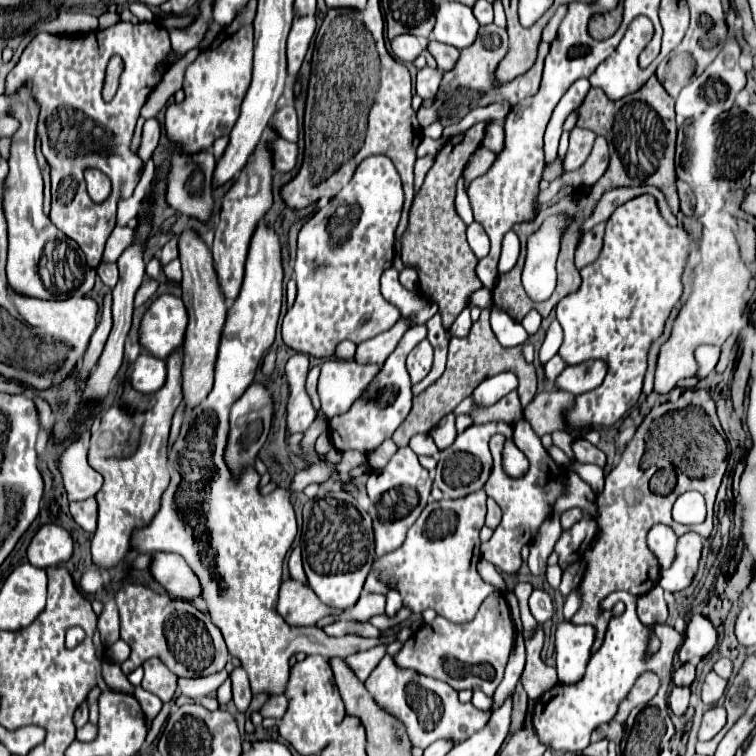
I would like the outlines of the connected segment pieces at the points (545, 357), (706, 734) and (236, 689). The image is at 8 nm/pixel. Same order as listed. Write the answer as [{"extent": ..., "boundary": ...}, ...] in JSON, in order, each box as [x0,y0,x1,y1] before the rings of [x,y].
[{"extent":[539,321,563,363],"boundary":[[[553,321],[549,331],[547,331],[547,337],[545,337],[545,343],[541,345],[541,351],[539,351],[539,361],[541,363],[547,363],[561,347],[563,343],[563,329],[559,325],[559,321]]]},{"extent":[699,705,725,741],"boundary":[[[715,705],[703,715],[703,723],[699,729],[699,741],[709,741],[713,739],[725,725],[725,707]]]},{"extent":[231,667,251,713],"boundary":[[[237,667],[231,672],[232,700],[239,713],[245,713],[249,703],[251,703],[251,689],[249,689],[249,679],[243,667]]]}]

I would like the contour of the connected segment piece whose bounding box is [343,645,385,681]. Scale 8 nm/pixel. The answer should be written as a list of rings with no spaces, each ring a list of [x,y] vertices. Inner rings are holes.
[[[377,647],[377,649],[369,649],[369,651],[361,651],[361,653],[353,653],[349,657],[345,657],[343,661],[347,663],[347,667],[357,675],[359,681],[365,681],[369,677],[369,673],[377,667],[377,663],[381,661],[381,657],[385,655],[385,647]]]

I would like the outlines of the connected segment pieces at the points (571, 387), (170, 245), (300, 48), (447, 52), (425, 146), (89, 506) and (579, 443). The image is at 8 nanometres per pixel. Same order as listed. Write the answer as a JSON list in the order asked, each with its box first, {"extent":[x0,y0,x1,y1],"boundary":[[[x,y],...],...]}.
[{"extent":[555,361,607,395],"boundary":[[[587,361],[587,363],[567,367],[557,377],[555,383],[563,391],[569,391],[573,395],[581,395],[581,393],[597,389],[603,383],[605,373],[607,373],[607,365],[603,361]]]},{"extent":[160,239,179,266],"boundary":[[[171,239],[161,250],[160,264],[161,266],[167,265],[173,259],[176,259],[179,255],[178,239]]]},{"extent":[287,17,315,77],"boundary":[[[299,17],[293,21],[293,27],[287,37],[287,75],[295,77],[305,53],[309,49],[311,37],[315,33],[315,17]]]},{"extent":[427,39,459,71],"boundary":[[[431,39],[429,45],[427,45],[427,51],[435,57],[437,67],[439,67],[441,71],[445,71],[445,69],[453,69],[453,65],[457,63],[457,53],[459,53],[459,49],[451,47],[451,45],[443,45],[443,43]]]},{"extent":[417,137,445,157],"boundary":[[[423,137],[421,139],[421,143],[419,143],[419,147],[417,147],[417,157],[425,157],[425,155],[435,155],[439,149],[441,149],[441,145],[443,145],[445,141],[443,139],[431,139],[431,137]]]},{"extent":[71,497,97,533],"boundary":[[[93,497],[85,499],[85,501],[71,503],[71,515],[77,525],[81,525],[89,533],[95,533],[95,529],[97,529],[97,501]]]},{"extent":[573,439,607,467],"boundary":[[[575,439],[573,451],[575,451],[575,461],[579,461],[579,463],[593,463],[597,467],[605,467],[605,463],[607,463],[605,453],[585,439]]]}]

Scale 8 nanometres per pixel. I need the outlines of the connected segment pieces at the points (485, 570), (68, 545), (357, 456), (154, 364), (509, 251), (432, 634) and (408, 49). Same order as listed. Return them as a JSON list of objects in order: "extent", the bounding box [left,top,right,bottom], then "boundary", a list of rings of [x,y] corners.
[{"extent":[477,559,505,591],"boundary":[[[481,559],[479,563],[477,563],[477,571],[479,571],[479,575],[481,575],[483,581],[487,581],[489,585],[505,591],[505,581],[503,581],[501,573],[499,573],[491,563],[487,563],[485,559]]]},{"extent":[27,525,73,567],"boundary":[[[43,525],[27,547],[27,559],[35,567],[61,565],[73,555],[73,541],[67,529],[59,525]]]},{"extent":[335,451,367,476],"boundary":[[[346,451],[343,453],[342,460],[335,466],[335,469],[339,475],[344,476],[344,474],[359,466],[366,458],[367,456],[359,451]]]},{"extent":[129,351,165,395],"boundary":[[[143,351],[129,365],[129,383],[135,391],[153,395],[165,383],[165,361]]]},{"extent":[499,231,520,273],"boundary":[[[509,231],[503,238],[501,259],[499,259],[499,273],[509,271],[515,263],[520,253],[520,241],[514,231]]]},{"extent":[393,593,515,695],"boundary":[[[491,593],[483,601],[483,605],[481,605],[479,613],[475,615],[475,619],[469,621],[469,623],[455,625],[455,623],[449,623],[445,617],[437,615],[431,623],[421,625],[403,643],[403,647],[399,649],[399,653],[393,655],[393,661],[397,663],[397,667],[413,669],[413,671],[417,671],[421,675],[439,679],[439,681],[451,685],[455,691],[461,691],[461,689],[471,689],[471,691],[481,689],[485,695],[493,695],[495,689],[497,689],[497,685],[503,679],[503,671],[505,671],[505,665],[507,665],[507,659],[509,659],[509,653],[511,653],[511,647],[513,647],[513,635],[515,635],[515,629],[513,629],[511,617],[509,617],[509,607],[507,607],[505,595],[503,593]]]},{"extent":[391,33,425,63],"boundary":[[[409,33],[397,35],[397,37],[391,41],[391,51],[393,51],[393,55],[395,55],[397,59],[401,59],[401,61],[407,61],[407,63],[411,63],[423,49],[425,49],[425,47],[423,47],[423,41],[419,41],[415,35],[409,35]]]}]

